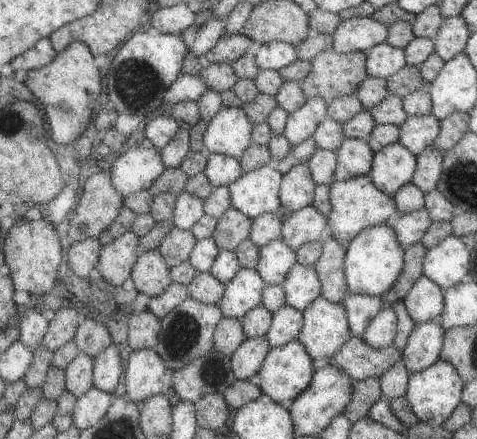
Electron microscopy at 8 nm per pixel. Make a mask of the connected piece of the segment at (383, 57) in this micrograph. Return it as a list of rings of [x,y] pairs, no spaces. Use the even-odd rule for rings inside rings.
[[[384,41],[375,44],[364,53],[367,76],[387,79],[406,65],[402,49],[390,46]]]

